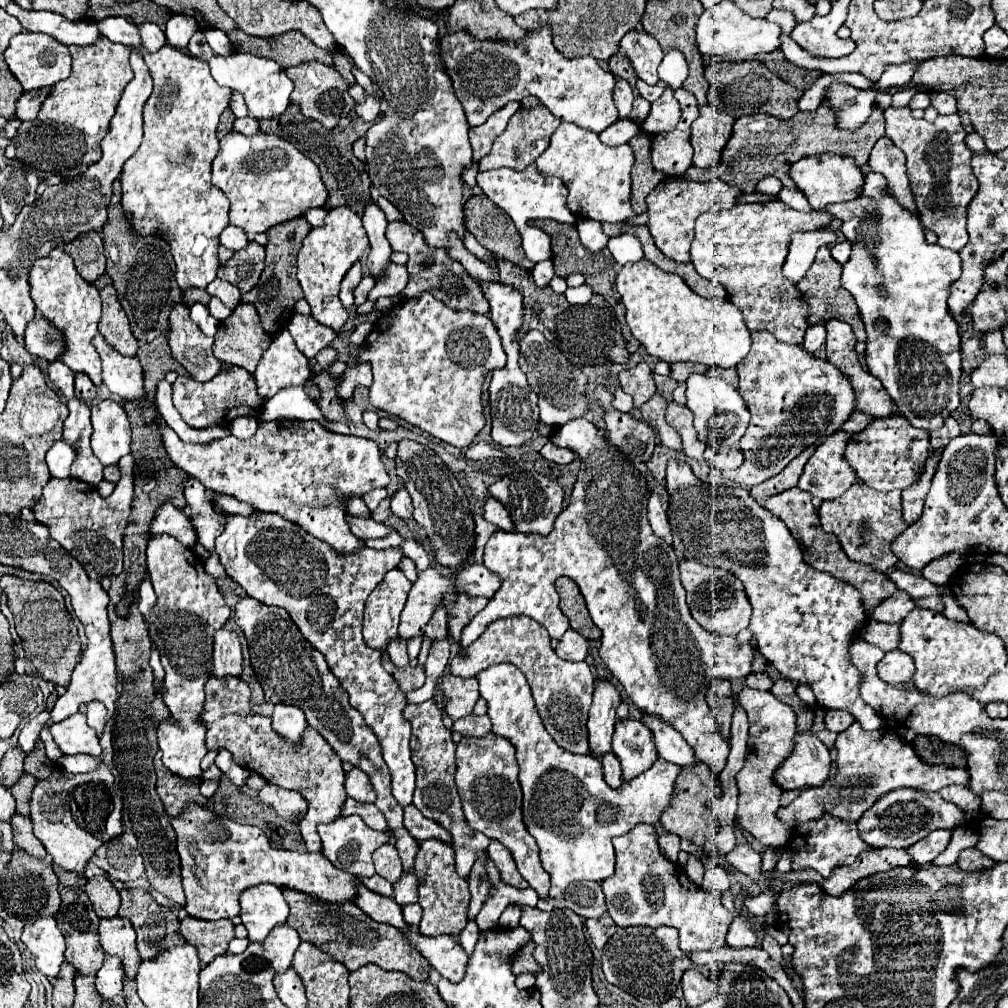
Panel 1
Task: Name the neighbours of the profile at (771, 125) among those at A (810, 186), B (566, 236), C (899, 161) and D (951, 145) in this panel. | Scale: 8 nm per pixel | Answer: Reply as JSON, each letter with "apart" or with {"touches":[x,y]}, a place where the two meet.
{"A":{"touches":[820,154]},"B":"apart","C":{"touches":[873,147]},"D":{"touches":[884,122]}}

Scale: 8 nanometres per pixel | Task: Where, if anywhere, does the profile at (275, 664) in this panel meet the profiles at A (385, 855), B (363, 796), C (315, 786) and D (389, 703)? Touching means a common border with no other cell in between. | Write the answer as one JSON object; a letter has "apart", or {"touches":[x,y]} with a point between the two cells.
{"A":{"touches":[399,857]},"B":{"touches":[369,780]},"C":{"touches":[327,742]},"D":{"touches":[341,688]}}

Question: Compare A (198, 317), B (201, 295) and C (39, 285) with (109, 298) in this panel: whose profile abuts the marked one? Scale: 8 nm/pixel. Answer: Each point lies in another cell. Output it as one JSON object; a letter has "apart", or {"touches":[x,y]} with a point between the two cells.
{"A":"apart","B":"apart","C":{"touches":[100,310]}}

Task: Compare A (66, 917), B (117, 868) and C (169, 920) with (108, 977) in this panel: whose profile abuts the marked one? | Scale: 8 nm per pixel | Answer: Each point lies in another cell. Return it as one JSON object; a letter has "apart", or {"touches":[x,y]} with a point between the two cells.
{"A":{"touches":[101,963]},"B":"apart","C":"apart"}

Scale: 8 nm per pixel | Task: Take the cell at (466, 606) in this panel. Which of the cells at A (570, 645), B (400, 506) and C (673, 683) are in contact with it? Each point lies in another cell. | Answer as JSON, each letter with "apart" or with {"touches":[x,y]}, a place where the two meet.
{"A":"apart","B":"apart","C":{"touches":[471,620]}}

